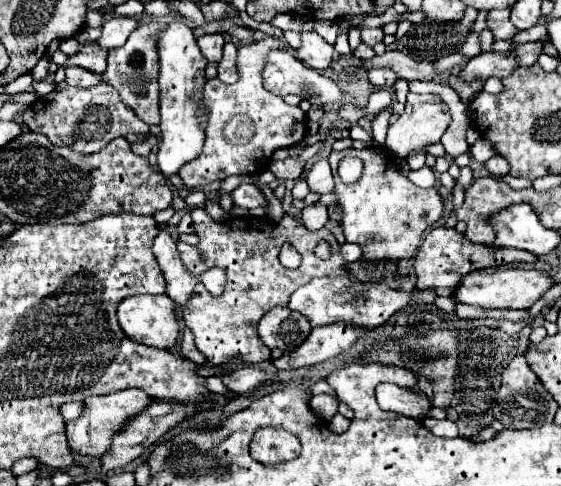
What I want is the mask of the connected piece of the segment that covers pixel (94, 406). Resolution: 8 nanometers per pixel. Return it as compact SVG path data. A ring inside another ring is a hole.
M131 388L123 390L123 392L113 392L109 396L87 396L81 418L77 418L77 420L73 420L73 422L67 424L69 448L73 452L77 452L77 454L101 458L105 452L109 452L113 436L117 432L121 432L121 428L133 416L145 412L145 408L149 408L151 402L153 402L153 398L149 394L145 394L143 390L131 390Z

